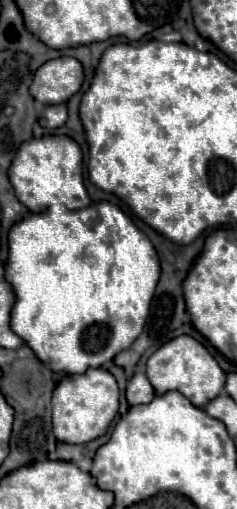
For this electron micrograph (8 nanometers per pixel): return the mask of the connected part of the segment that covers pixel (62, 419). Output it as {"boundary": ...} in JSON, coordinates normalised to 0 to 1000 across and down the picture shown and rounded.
{"boundary":[[[380,723],[363,735],[278,739],[219,778],[219,849],[253,868],[354,872],[447,853],[498,809],[498,754],[456,727]]]}

